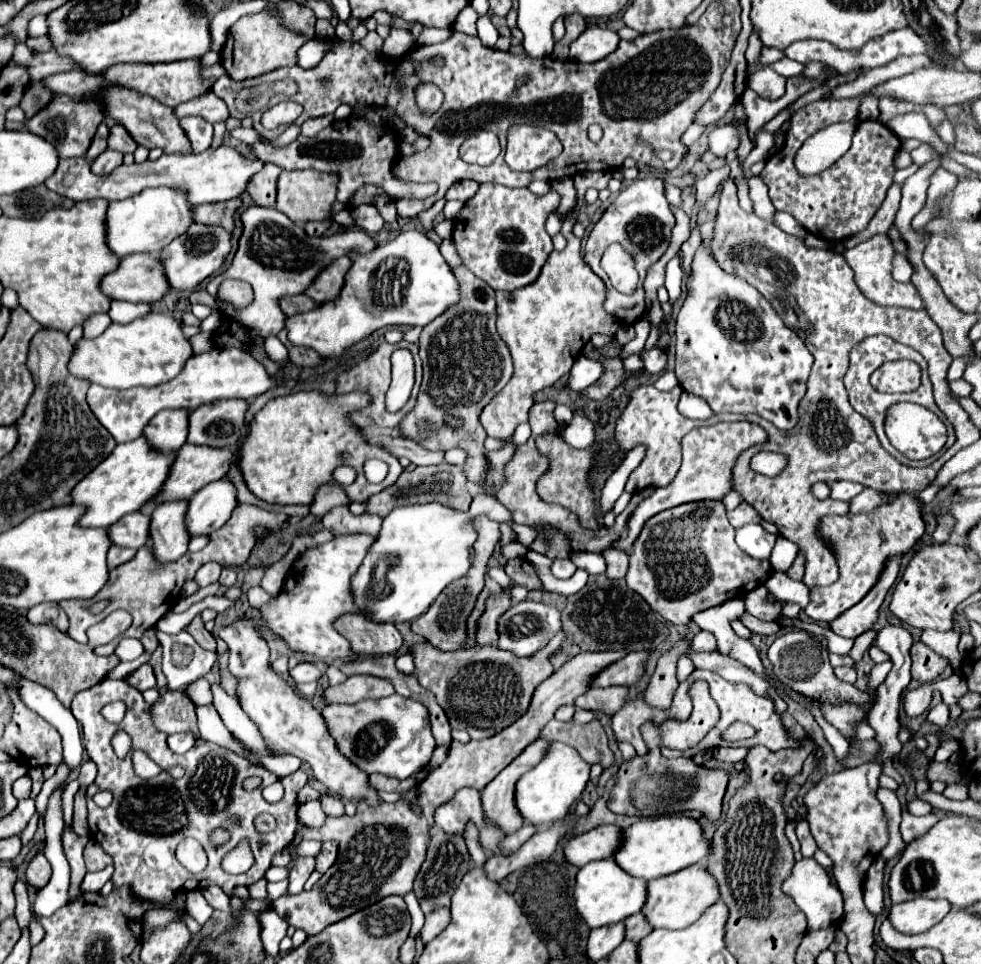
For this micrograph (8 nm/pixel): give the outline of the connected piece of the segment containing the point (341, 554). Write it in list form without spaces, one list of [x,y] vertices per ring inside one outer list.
[[[342,535],[298,557],[288,571],[280,595],[270,605],[262,607],[264,625],[272,633],[280,635],[294,651],[336,659],[352,655],[348,641],[334,631],[332,621],[342,613],[358,613],[356,605],[352,603],[350,577],[360,567],[372,539],[374,537],[370,535]]]

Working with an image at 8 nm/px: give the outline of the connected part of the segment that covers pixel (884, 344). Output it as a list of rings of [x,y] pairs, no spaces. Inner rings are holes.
[[[874,335],[874,337],[868,337],[868,339],[864,339],[860,345],[856,345],[856,347],[852,349],[852,353],[850,353],[850,367],[848,367],[848,373],[844,375],[844,385],[846,385],[846,391],[848,391],[848,397],[850,397],[852,407],[854,407],[860,415],[864,415],[866,419],[870,419],[870,421],[874,423],[874,429],[876,429],[876,435],[878,435],[882,447],[888,449],[892,455],[896,453],[896,449],[894,449],[890,441],[886,439],[886,433],[884,429],[882,429],[882,423],[884,423],[884,417],[886,417],[886,409],[888,409],[892,403],[898,403],[898,401],[918,403],[918,405],[928,407],[930,411],[934,411],[934,413],[946,423],[944,413],[942,413],[942,411],[938,409],[938,405],[934,403],[932,385],[930,385],[930,379],[928,379],[928,369],[926,369],[924,357],[922,357],[916,349],[898,343],[898,341],[894,341],[892,337],[888,337],[888,335]],[[892,359],[912,359],[912,361],[916,361],[916,363],[922,367],[922,385],[920,385],[920,389],[916,389],[914,393],[904,393],[904,395],[882,395],[882,393],[874,391],[874,387],[872,387],[870,381],[868,381],[870,375],[872,375],[872,371],[878,369],[884,361],[892,361]]]

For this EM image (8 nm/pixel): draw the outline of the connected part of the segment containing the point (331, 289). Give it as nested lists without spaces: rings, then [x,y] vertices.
[[[338,257],[336,261],[332,261],[332,265],[328,265],[326,269],[322,269],[316,275],[312,285],[304,291],[304,295],[314,299],[316,303],[324,303],[324,301],[336,299],[336,295],[340,293],[340,289],[344,285],[344,273],[348,269],[350,269],[348,257]]]

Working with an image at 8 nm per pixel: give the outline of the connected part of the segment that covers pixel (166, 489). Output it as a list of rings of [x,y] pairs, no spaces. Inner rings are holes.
[[[184,443],[182,449],[176,455],[172,467],[170,467],[170,473],[168,473],[168,479],[164,481],[164,487],[160,489],[160,493],[156,495],[156,499],[152,503],[160,505],[160,503],[168,503],[168,501],[190,499],[196,491],[200,491],[208,483],[222,479],[228,473],[230,465],[232,465],[232,457],[234,455],[232,455],[230,449],[214,449],[214,447]]]

